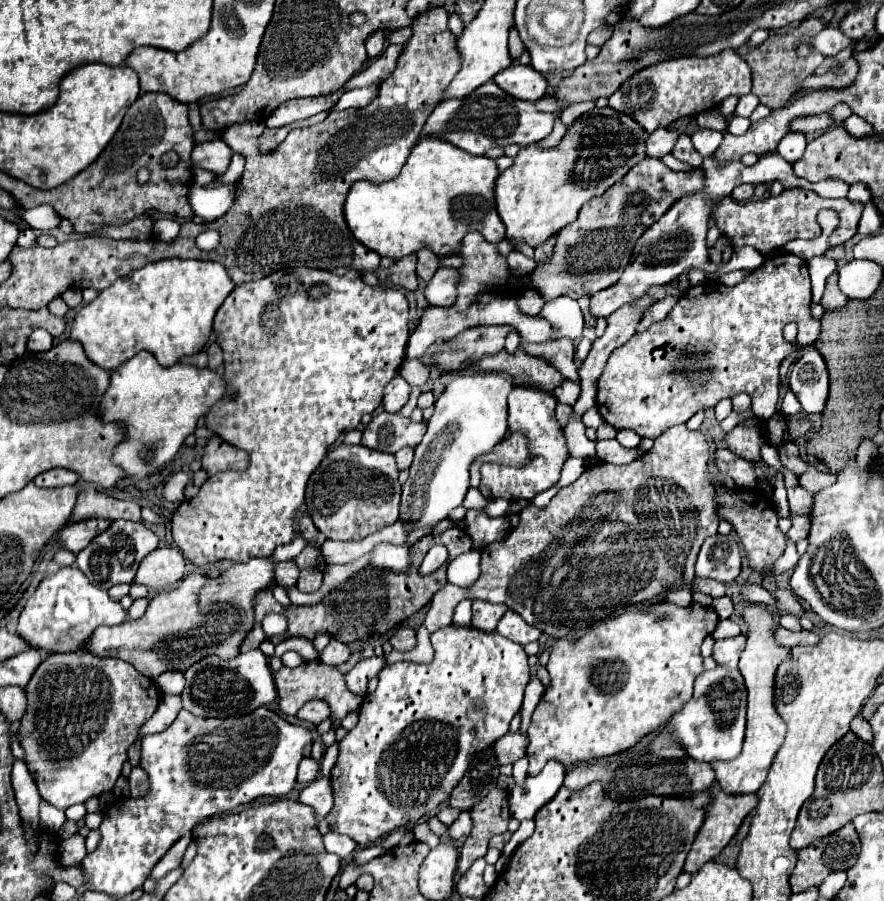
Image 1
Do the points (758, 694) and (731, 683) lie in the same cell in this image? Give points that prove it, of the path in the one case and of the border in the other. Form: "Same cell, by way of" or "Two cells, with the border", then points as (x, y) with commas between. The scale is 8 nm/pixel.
Two cells, with the border (713, 762), (734, 760), (741, 754), (743, 749), (746, 734), (748, 692), (746, 691), (744, 678), (738, 669)

